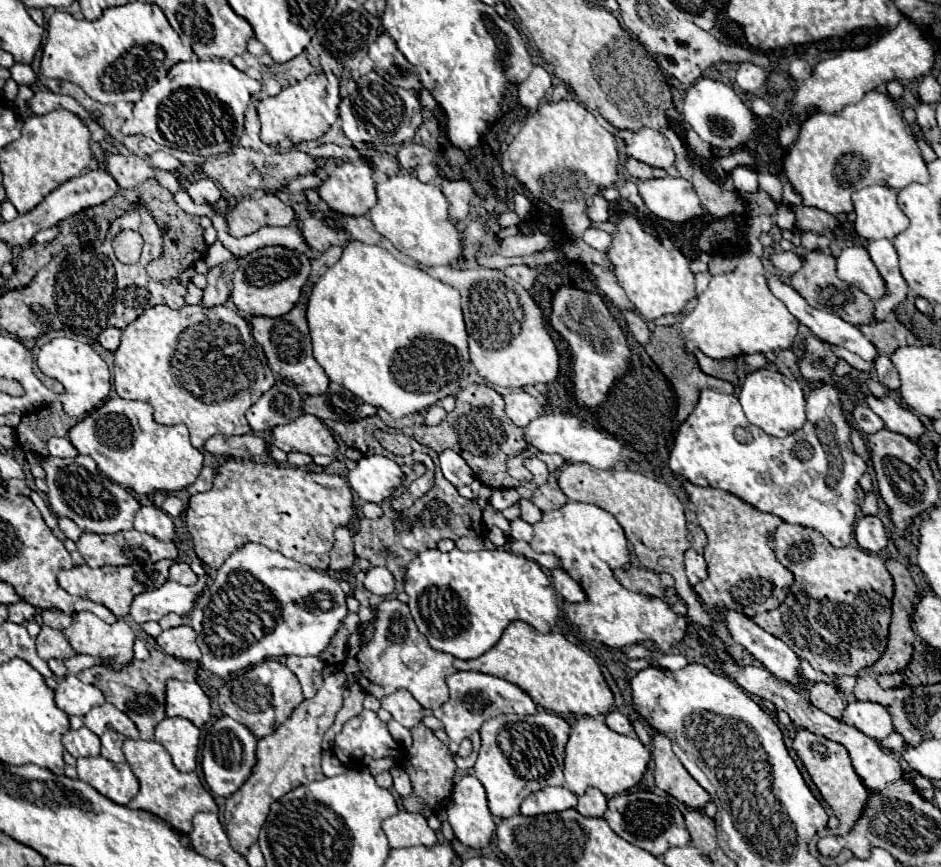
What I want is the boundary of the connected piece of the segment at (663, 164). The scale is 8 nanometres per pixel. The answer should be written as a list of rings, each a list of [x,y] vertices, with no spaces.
[[[643,128],[635,132],[633,144],[627,146],[627,154],[639,162],[645,162],[655,168],[671,168],[675,162],[675,154],[671,150],[669,140],[651,128]]]

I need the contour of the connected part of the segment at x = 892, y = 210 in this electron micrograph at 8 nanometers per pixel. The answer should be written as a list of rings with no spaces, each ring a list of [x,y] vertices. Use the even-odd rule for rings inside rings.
[[[879,184],[867,186],[867,188],[853,194],[853,204],[855,204],[855,214],[857,214],[855,230],[861,238],[893,240],[897,234],[901,234],[909,226],[909,218],[897,206],[897,190],[893,190],[889,186],[879,186]]]

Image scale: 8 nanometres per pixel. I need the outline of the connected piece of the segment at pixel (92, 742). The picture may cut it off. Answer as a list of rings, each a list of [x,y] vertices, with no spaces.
[[[79,728],[79,730],[69,730],[63,736],[63,746],[65,750],[73,756],[73,758],[81,758],[81,756],[97,756],[101,750],[101,740],[95,732],[91,732],[89,728]]]

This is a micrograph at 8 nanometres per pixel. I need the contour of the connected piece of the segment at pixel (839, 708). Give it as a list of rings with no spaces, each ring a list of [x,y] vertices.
[[[815,682],[809,688],[809,702],[838,720],[841,719],[846,706],[841,694],[825,682]]]

